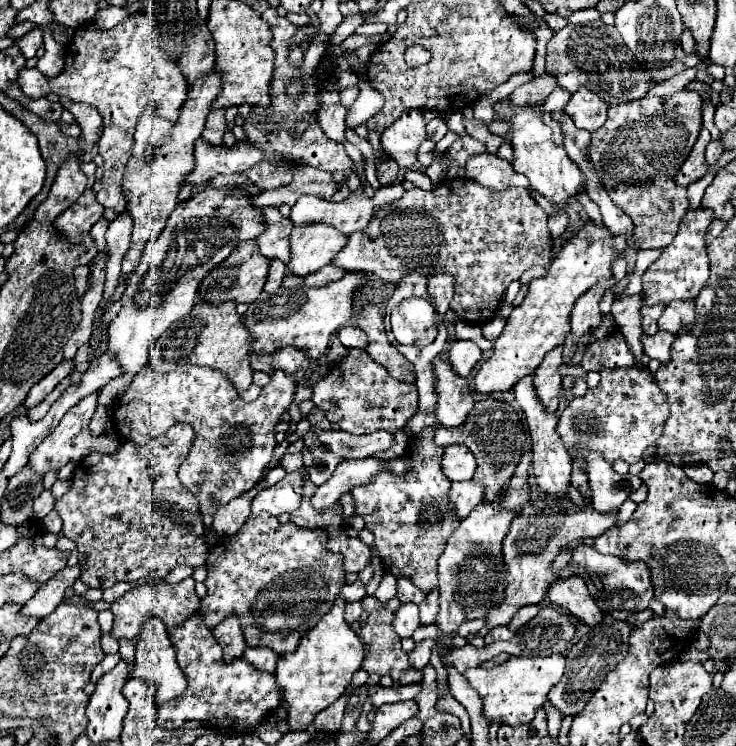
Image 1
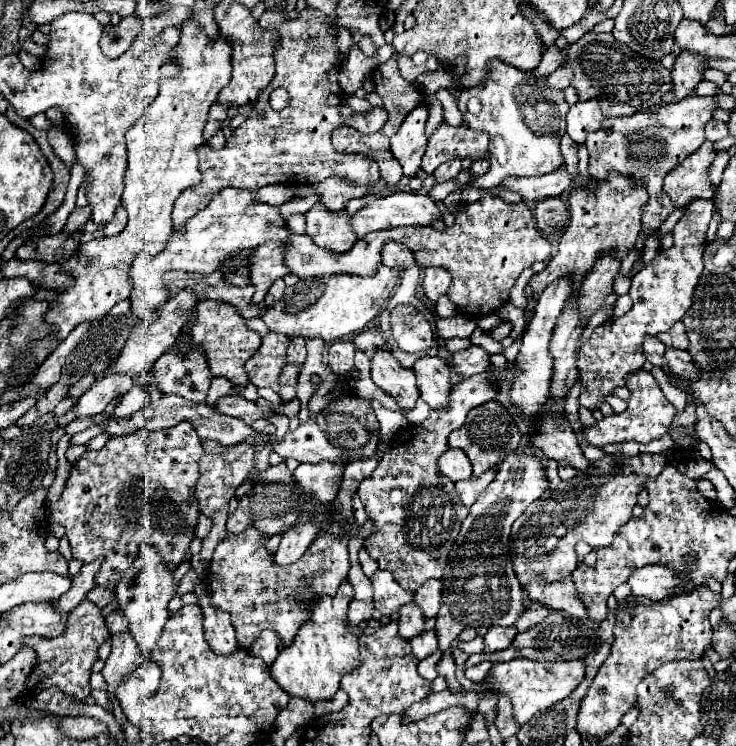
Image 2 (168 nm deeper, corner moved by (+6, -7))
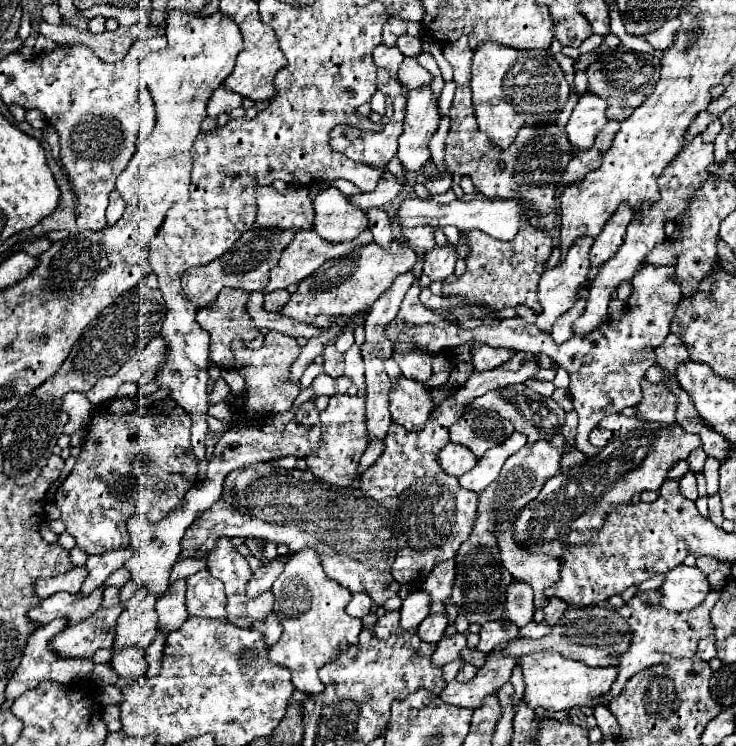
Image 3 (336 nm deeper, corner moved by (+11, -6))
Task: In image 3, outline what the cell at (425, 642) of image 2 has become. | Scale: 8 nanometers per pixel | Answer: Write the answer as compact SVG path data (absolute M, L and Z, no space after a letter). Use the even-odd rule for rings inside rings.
M433 613L417 627L417 633L427 643L437 643L443 637L445 627L447 627L447 613Z

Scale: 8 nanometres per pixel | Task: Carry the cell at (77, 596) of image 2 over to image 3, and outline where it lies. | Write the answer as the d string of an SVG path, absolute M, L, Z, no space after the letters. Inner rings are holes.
M131 547L125 549L115 549L109 553L101 553L101 555L91 555L87 559L87 567L89 567L89 575L81 587L81 593L89 593L97 587L101 587L101 583L105 583L105 579L117 569L121 567L129 557L133 555Z

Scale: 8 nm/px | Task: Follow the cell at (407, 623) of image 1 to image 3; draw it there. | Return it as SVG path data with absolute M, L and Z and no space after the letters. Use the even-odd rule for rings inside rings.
M413 591L403 599L401 607L401 627L415 629L429 615L431 599L425 591Z

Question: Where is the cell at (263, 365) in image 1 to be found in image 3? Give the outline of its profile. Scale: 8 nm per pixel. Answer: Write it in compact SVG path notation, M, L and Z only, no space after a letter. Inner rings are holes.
M269 331L265 335L265 343L261 349L251 351L251 349L239 349L239 351L247 351L239 365L235 365L237 373L245 379L245 396L237 396L234 398L232 408L245 408L247 411L253 412L253 416L249 418L249 423L261 423L258 420L264 415L273 416L283 411L289 411L295 397L301 391L301 385L291 381L289 377L289 369L293 365L293 361L301 355L301 347L297 345L297 341L289 335L283 335L279 331Z

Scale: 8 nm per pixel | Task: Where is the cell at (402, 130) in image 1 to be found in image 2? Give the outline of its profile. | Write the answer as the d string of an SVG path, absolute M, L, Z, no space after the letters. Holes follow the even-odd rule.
M426 106L414 108L402 122L400 130L390 140L390 150L394 158L400 162L404 176L414 176L420 170L420 158L428 142L424 134L426 118L428 118Z

